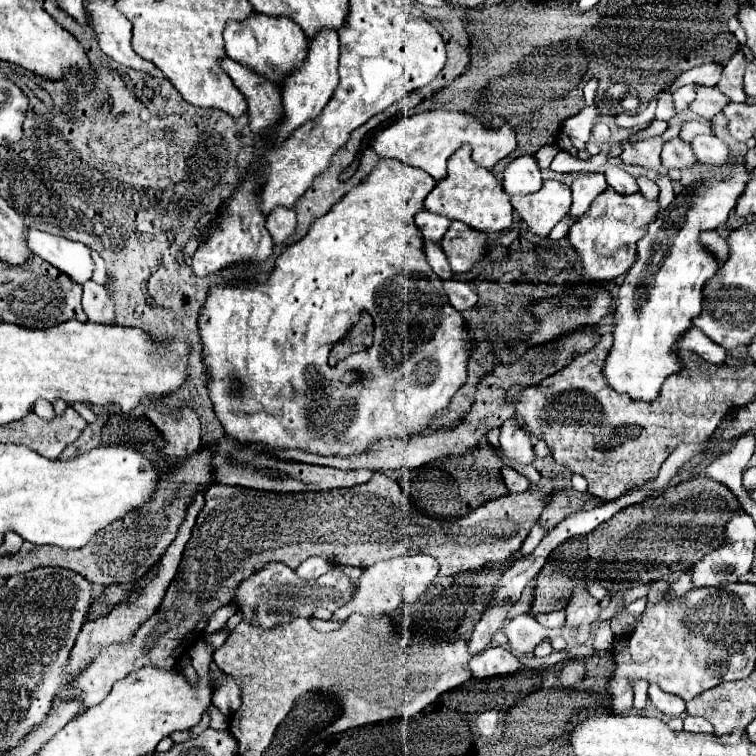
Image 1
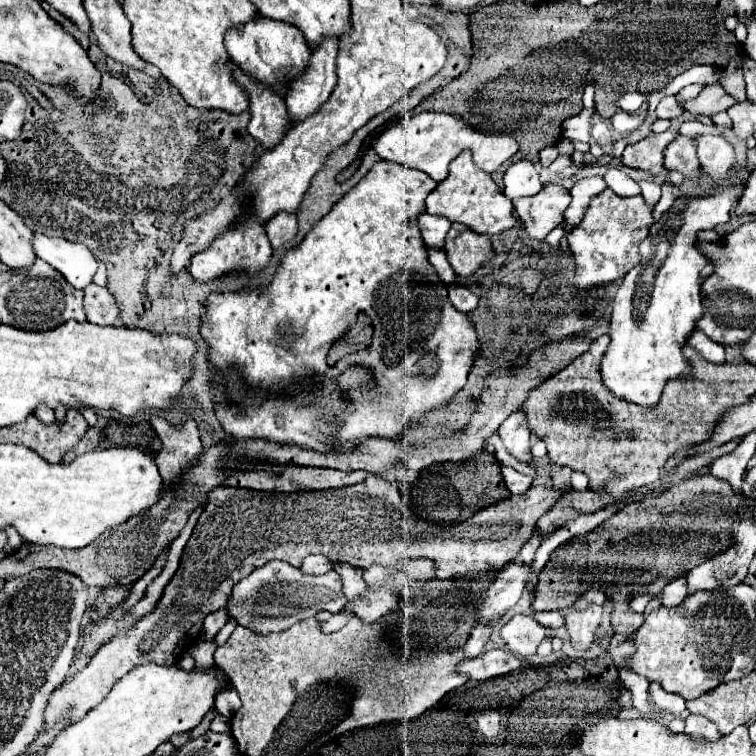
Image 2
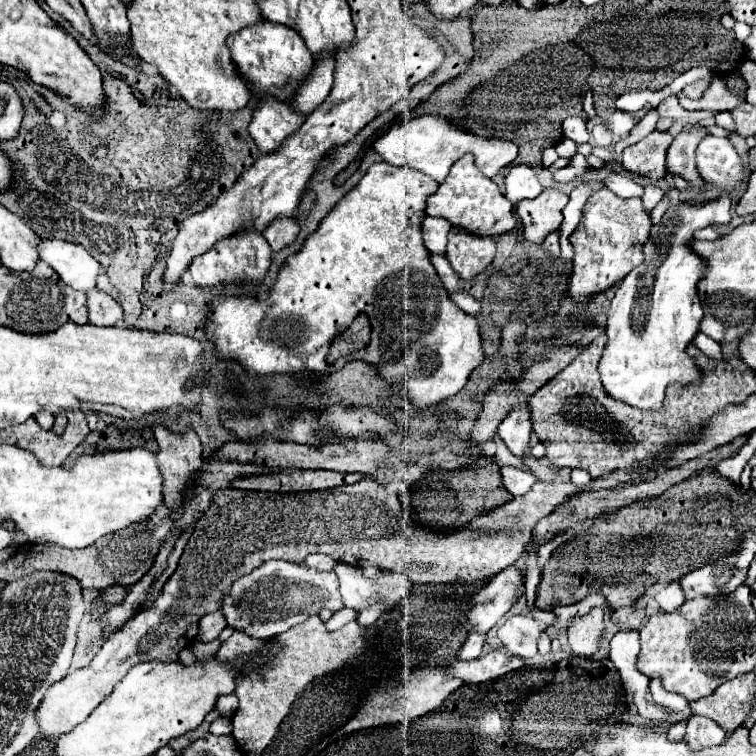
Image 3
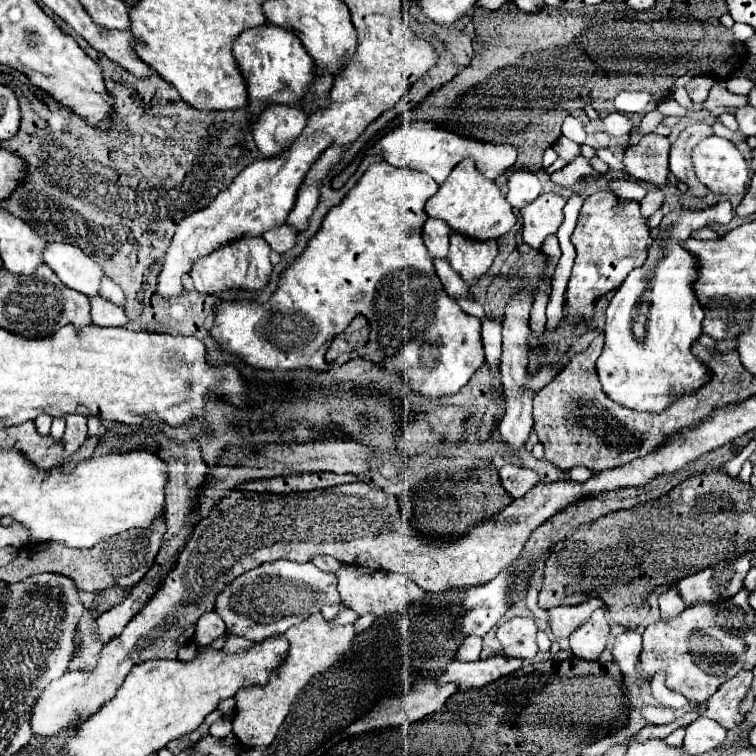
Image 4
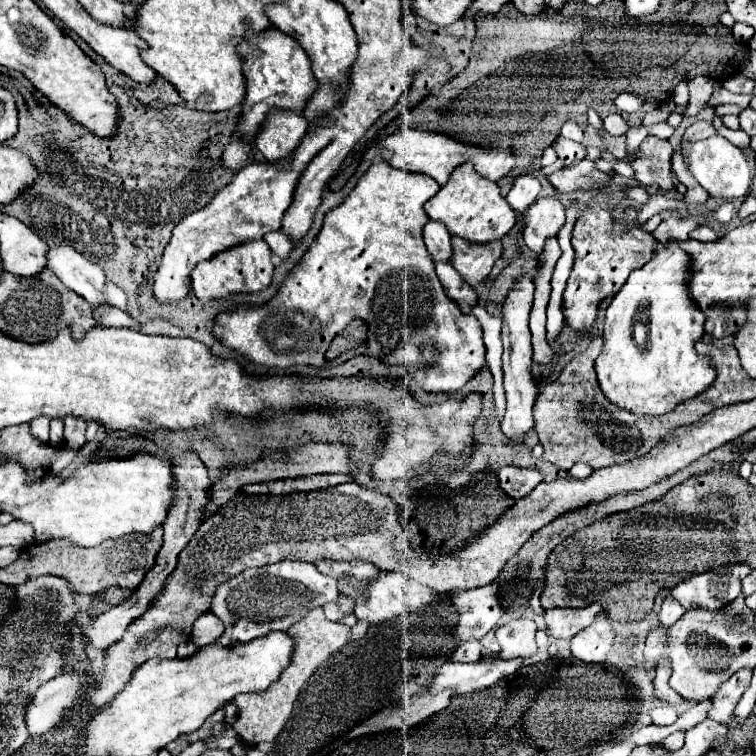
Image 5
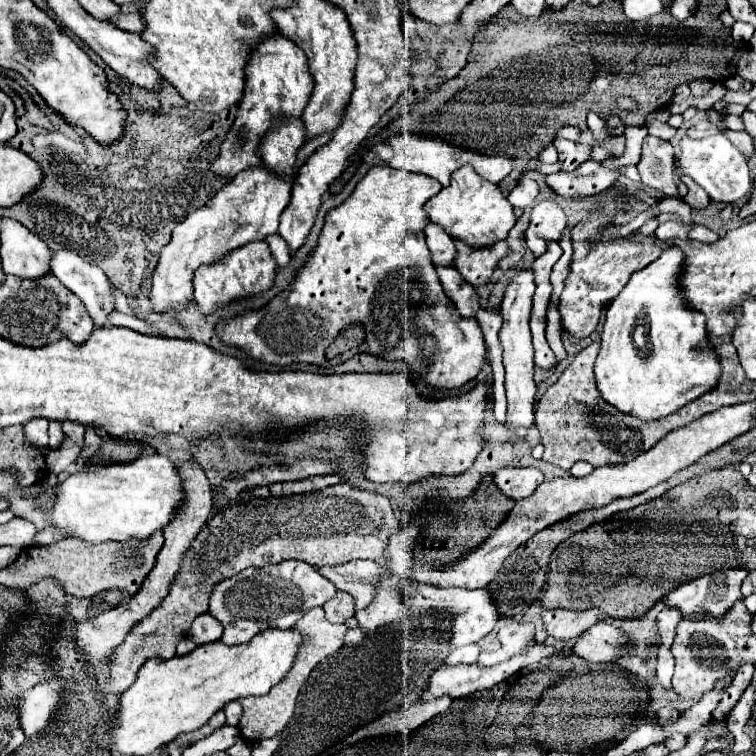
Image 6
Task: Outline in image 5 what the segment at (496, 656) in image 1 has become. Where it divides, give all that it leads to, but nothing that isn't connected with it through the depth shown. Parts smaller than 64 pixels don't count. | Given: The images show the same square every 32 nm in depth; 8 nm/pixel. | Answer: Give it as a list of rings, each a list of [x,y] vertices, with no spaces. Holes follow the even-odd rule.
[[[520,658],[492,660],[492,662],[446,662],[434,676],[434,688],[452,688],[456,694],[468,694],[492,686],[504,676],[510,676],[520,668]]]

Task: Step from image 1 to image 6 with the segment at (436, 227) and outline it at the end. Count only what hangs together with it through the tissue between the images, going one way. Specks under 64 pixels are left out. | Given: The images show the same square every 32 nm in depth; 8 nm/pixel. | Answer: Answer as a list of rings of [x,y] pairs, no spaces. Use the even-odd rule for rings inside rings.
[[[428,224],[424,228],[424,234],[426,234],[426,244],[430,248],[430,254],[432,254],[432,262],[434,264],[452,264],[454,260],[454,242],[452,238],[446,234],[446,230],[442,230],[438,224]]]

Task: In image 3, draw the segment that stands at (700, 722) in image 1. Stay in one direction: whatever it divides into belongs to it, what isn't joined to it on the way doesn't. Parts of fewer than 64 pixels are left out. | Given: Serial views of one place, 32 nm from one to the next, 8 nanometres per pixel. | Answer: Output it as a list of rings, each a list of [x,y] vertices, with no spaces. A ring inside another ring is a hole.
[[[692,715],[686,722],[684,739],[690,744],[692,750],[721,744],[725,736],[726,733],[713,720],[704,716]]]

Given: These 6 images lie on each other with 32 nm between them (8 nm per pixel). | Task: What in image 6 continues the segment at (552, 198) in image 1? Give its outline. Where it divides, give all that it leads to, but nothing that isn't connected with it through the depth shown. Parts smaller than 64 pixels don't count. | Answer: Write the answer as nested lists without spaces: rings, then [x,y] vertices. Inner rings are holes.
[[[540,200],[530,212],[530,226],[524,232],[526,246],[540,256],[546,252],[546,242],[560,240],[564,230],[564,210],[556,200]]]

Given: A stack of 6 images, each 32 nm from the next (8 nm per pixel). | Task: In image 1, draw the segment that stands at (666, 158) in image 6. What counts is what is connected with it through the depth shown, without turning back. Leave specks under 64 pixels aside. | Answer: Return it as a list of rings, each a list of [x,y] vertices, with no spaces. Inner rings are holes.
[[[672,124],[662,136],[656,138],[648,138],[644,142],[622,142],[622,162],[626,164],[638,164],[638,166],[646,166],[652,170],[660,168],[660,148],[666,140],[676,138],[680,134],[680,124]]]

